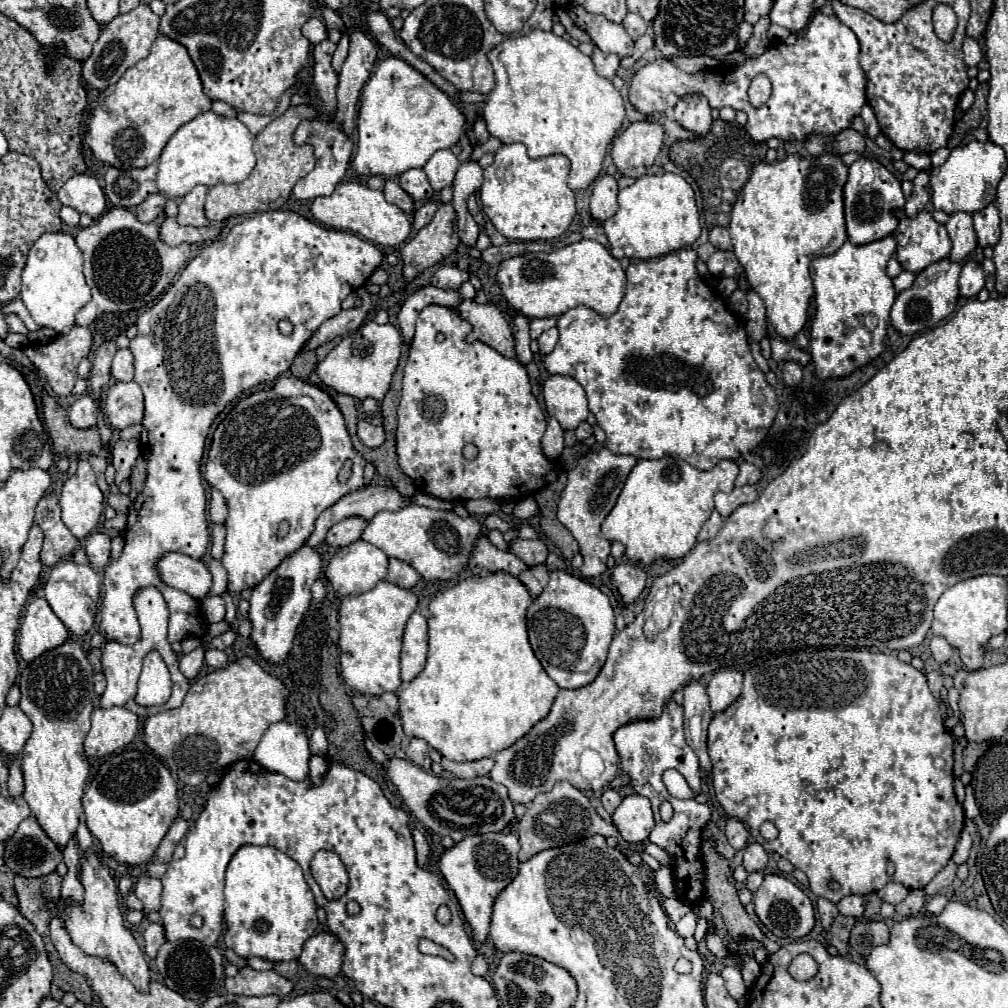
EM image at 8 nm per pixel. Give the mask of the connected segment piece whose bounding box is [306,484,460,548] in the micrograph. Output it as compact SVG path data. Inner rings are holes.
M370 484L370 486L364 488L364 490L356 490L356 492L350 492L350 494L342 496L334 506L330 506L328 510L324 510L324 512L318 516L318 520L316 520L316 528L314 528L314 532L310 534L310 538L306 540L306 546L316 548L318 544L322 544L322 540L324 540L326 532L330 530L330 526L334 526L336 522L340 522L340 520L344 520L344 518L358 516L358 518L370 520L370 518L372 518L376 512L380 512L380 510L392 510L392 512L394 512L394 510L402 510L402 508L406 508L406 506L410 506L410 504L418 504L418 506L434 508L434 510L452 510L452 508L454 508L456 504L460 504L460 502L440 500L440 498L434 498L434 496L430 496L430 494L424 494L424 492L416 492L414 496L404 496L404 494L400 494L398 488L394 488L394 486Z

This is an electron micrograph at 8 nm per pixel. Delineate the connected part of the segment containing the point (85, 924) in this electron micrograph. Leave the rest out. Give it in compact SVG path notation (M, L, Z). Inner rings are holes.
M90 854L82 868L80 868L80 882L84 886L84 900L76 902L72 898L58 898L56 902L50 898L46 900L46 906L62 918L62 924L66 928L66 932L70 934L72 942L82 948L86 954L90 956L98 956L104 958L112 964L116 964L118 972L128 978L136 990L140 992L148 992L148 982L150 982L150 970L148 970L148 962L144 960L142 950L138 948L132 932L124 926L124 918L118 906L118 888L116 888L116 880L110 876L108 868L102 866L102 862L96 858L96 854ZM66 906L70 906L70 914L66 914Z

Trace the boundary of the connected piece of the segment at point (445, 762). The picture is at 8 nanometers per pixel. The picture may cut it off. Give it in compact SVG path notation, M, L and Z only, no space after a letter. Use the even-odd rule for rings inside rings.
M442 758L442 768L452 772L458 778L478 778L488 776L494 766L494 758L482 758L474 762L452 762L448 758Z

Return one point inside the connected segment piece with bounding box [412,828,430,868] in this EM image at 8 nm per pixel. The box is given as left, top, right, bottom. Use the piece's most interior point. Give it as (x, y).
(422, 846)

